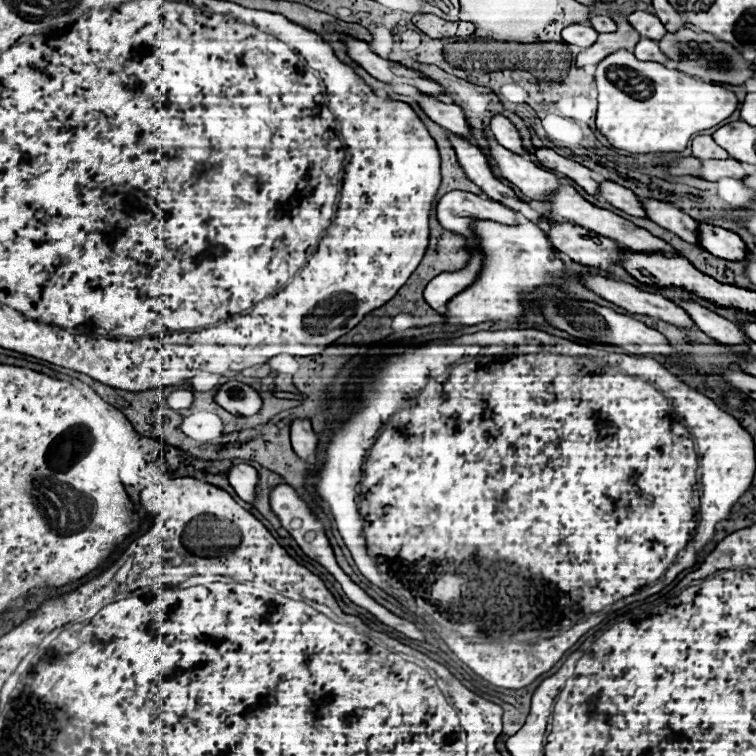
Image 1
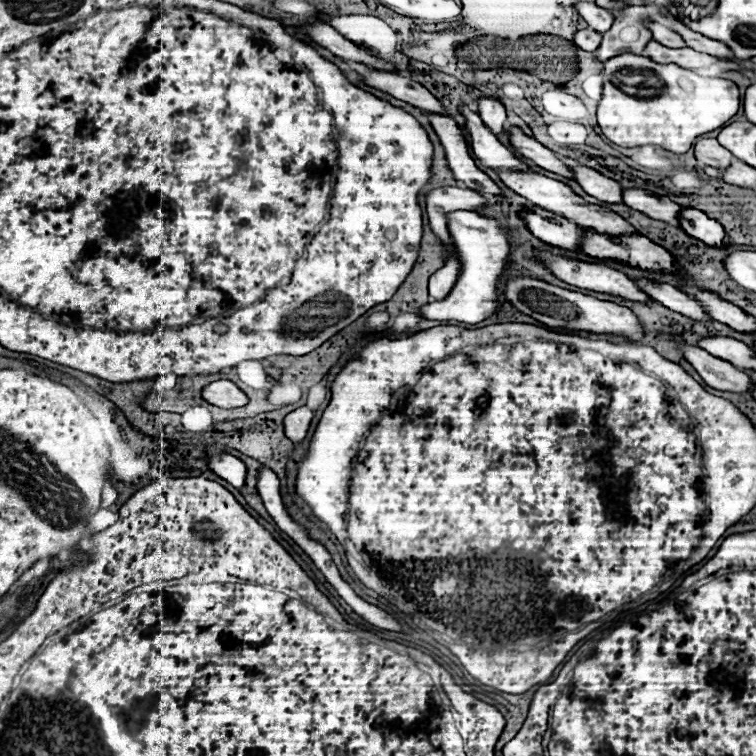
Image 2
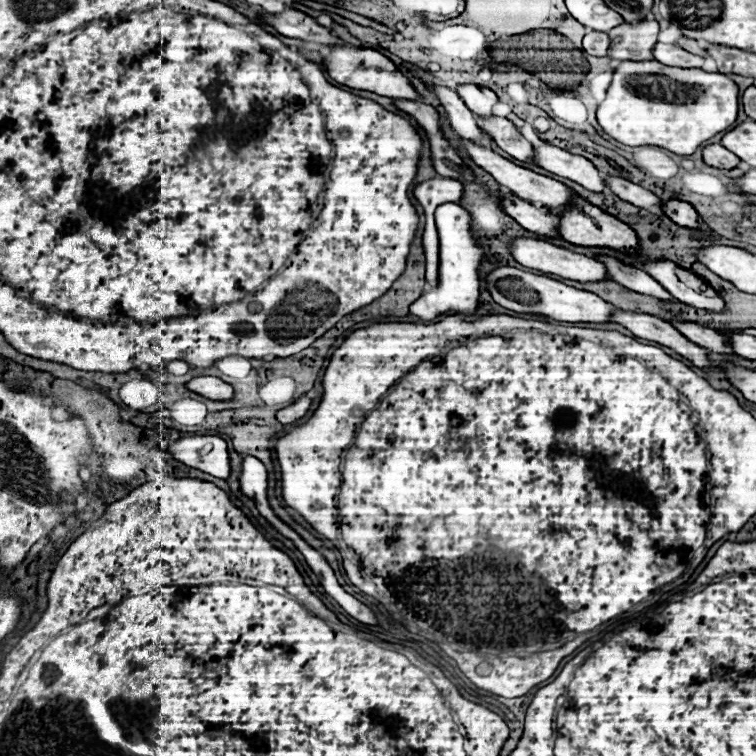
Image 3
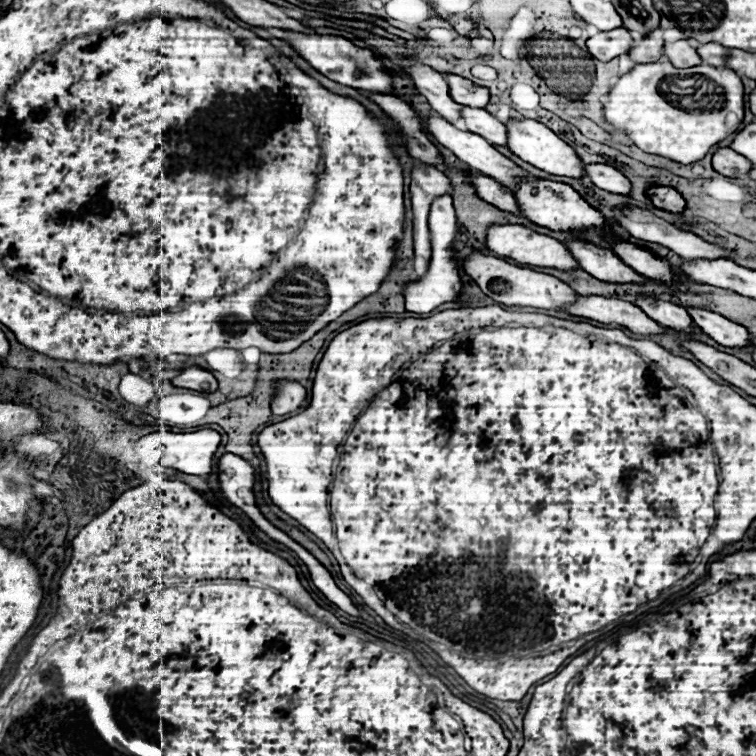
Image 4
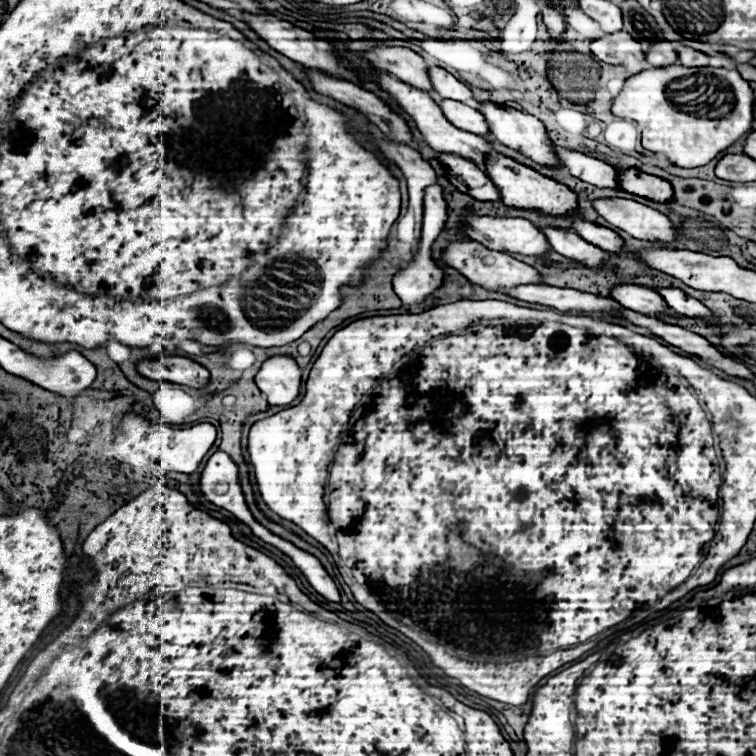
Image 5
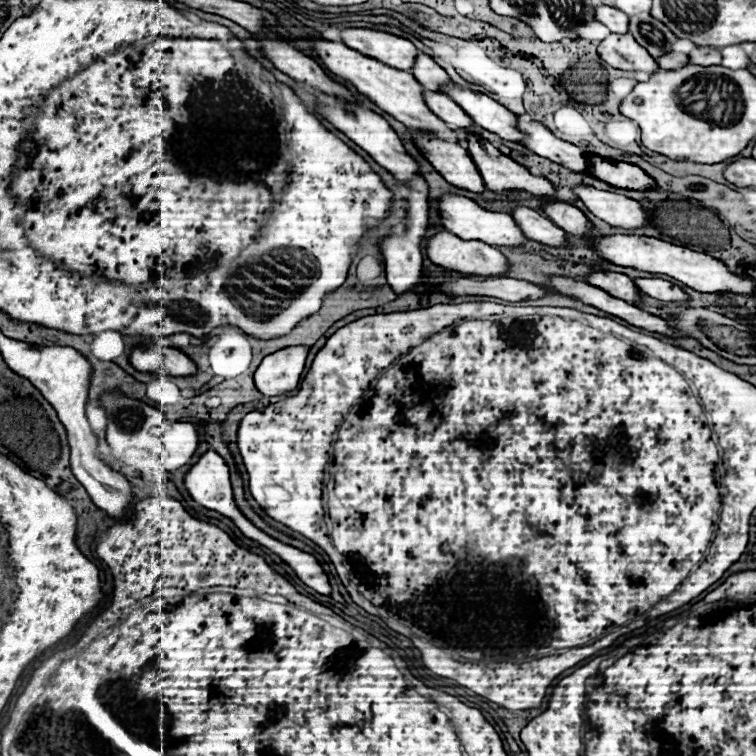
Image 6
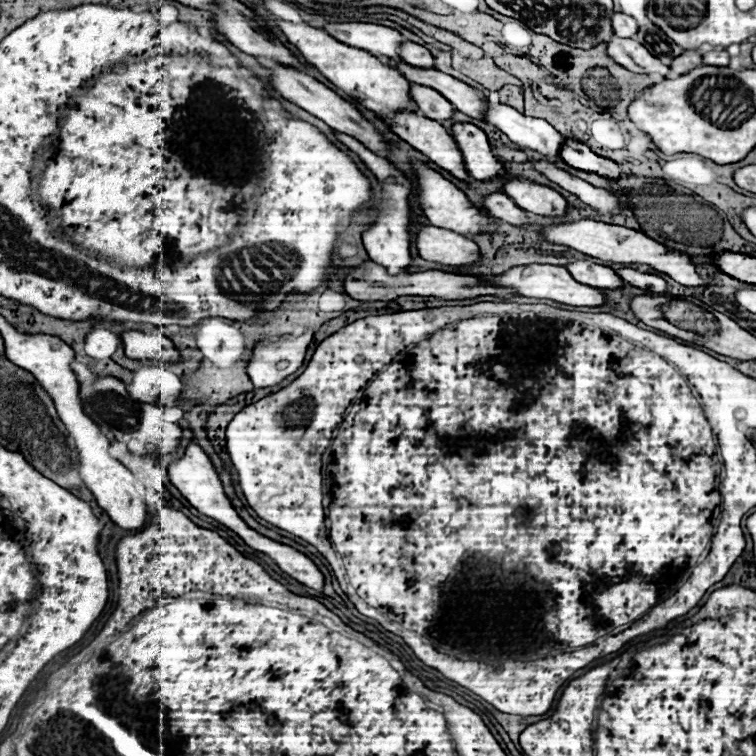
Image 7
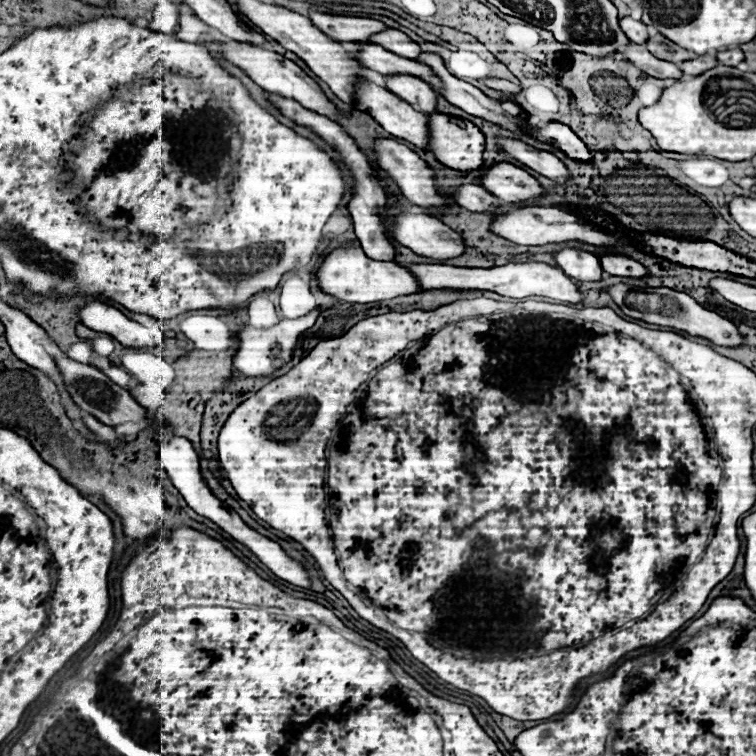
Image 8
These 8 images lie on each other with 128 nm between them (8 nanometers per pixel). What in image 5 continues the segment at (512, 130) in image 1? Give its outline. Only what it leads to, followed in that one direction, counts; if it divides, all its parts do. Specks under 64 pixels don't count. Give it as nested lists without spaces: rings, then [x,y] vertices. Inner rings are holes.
[[[432,66],[432,68],[428,70],[428,74],[430,74],[430,82],[432,82],[434,90],[436,90],[442,98],[456,100],[456,102],[466,102],[466,100],[472,100],[472,98],[474,98],[472,90],[470,90],[464,82],[456,80],[456,78],[454,78],[450,72],[446,72],[444,68]]]

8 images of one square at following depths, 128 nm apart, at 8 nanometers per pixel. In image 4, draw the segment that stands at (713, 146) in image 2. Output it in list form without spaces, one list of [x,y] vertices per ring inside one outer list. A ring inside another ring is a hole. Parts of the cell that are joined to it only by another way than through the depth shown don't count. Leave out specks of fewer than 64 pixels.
[[[718,148],[712,154],[712,166],[716,172],[728,178],[744,178],[752,170],[752,164],[730,148]]]

